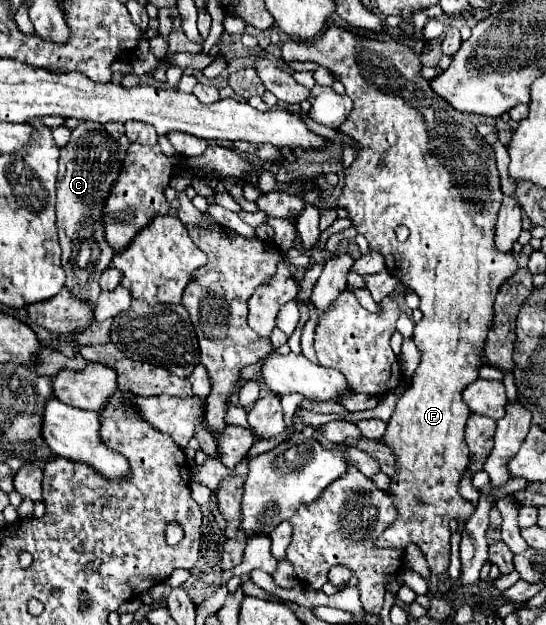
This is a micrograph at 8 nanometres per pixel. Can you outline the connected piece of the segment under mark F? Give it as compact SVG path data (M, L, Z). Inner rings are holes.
M330 26L320 42L304 46L304 42L282 44L284 62L318 62L328 68L354 100L354 108L340 126L356 142L362 144L358 158L350 164L344 176L344 188L338 196L338 206L348 210L358 234L362 234L370 250L386 258L388 272L420 296L422 320L414 326L414 342L422 352L422 362L412 376L410 388L398 398L396 410L388 420L388 428L380 438L394 454L396 474L390 478L390 500L396 506L396 520L378 536L376 547L404 550L406 544L416 544L428 560L430 572L446 572L450 562L450 520L470 520L474 504L460 496L458 482L468 468L470 456L464 440L470 408L462 400L462 390L480 378L482 352L488 332L494 322L494 298L500 286L518 270L514 252L500 252L494 244L496 218L502 204L500 174L496 168L494 148L478 134L476 124L452 110L448 102L432 92L428 80L420 76L418 56L390 40L370 40L348 30ZM404 224L410 230L406 242L398 242L394 228Z

